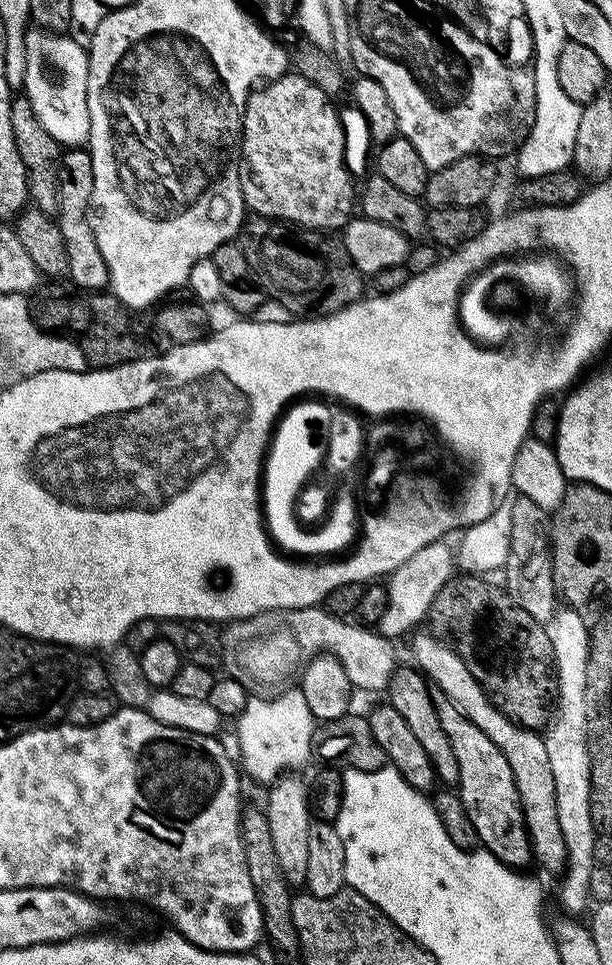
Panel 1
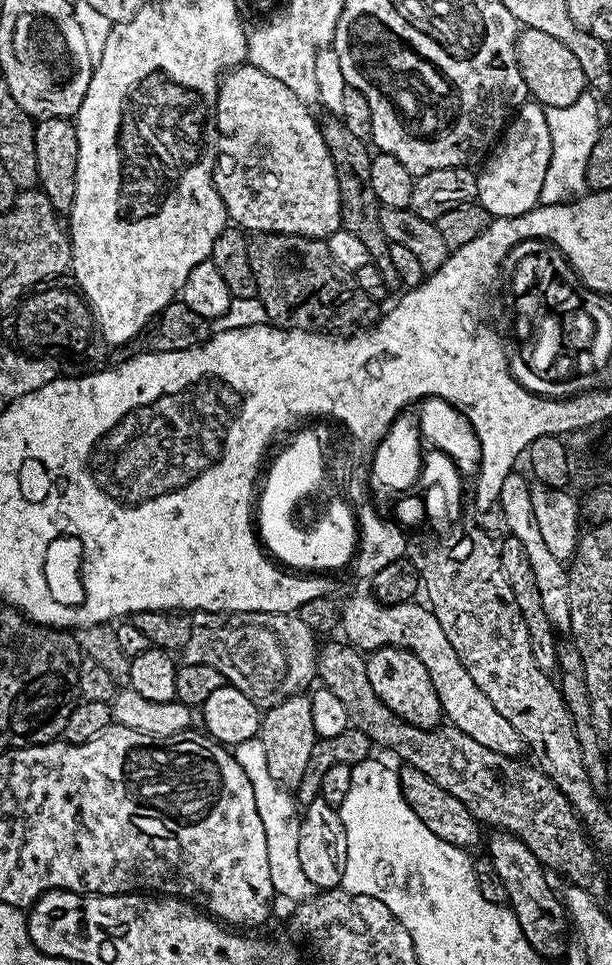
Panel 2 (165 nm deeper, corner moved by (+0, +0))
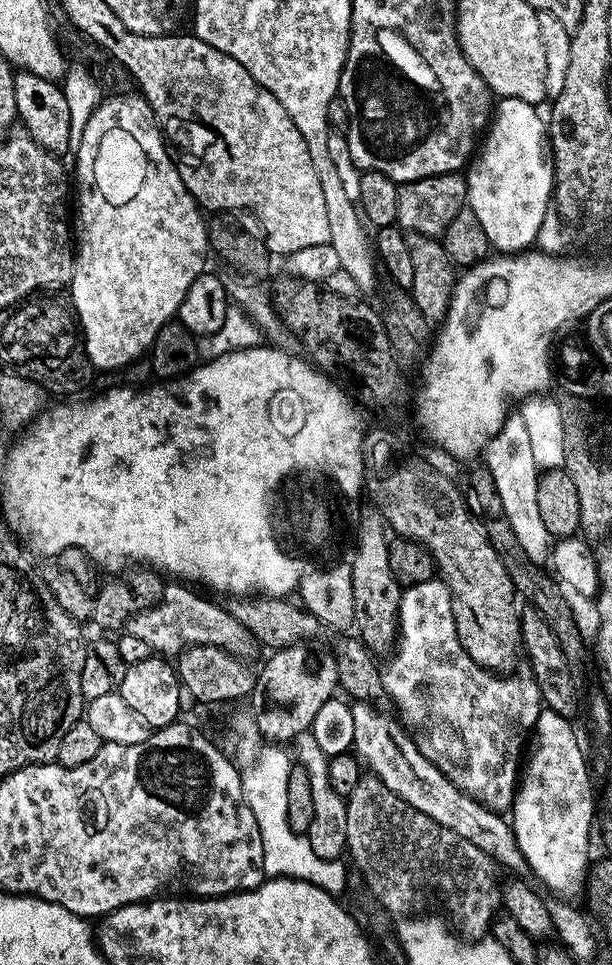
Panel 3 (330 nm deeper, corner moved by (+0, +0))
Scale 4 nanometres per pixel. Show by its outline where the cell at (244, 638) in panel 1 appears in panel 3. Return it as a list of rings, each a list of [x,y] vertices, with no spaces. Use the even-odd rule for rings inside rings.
[[[184,582],[165,583],[160,603],[147,608],[145,612],[137,612],[127,621],[126,631],[134,634],[134,638],[143,638],[152,647],[153,653],[164,658],[179,657],[185,648],[194,644],[214,646],[226,650],[232,656],[248,658],[258,648],[258,641],[250,630],[238,622],[238,618],[230,615],[227,607],[220,605],[219,608],[214,601],[188,588],[191,587]]]

